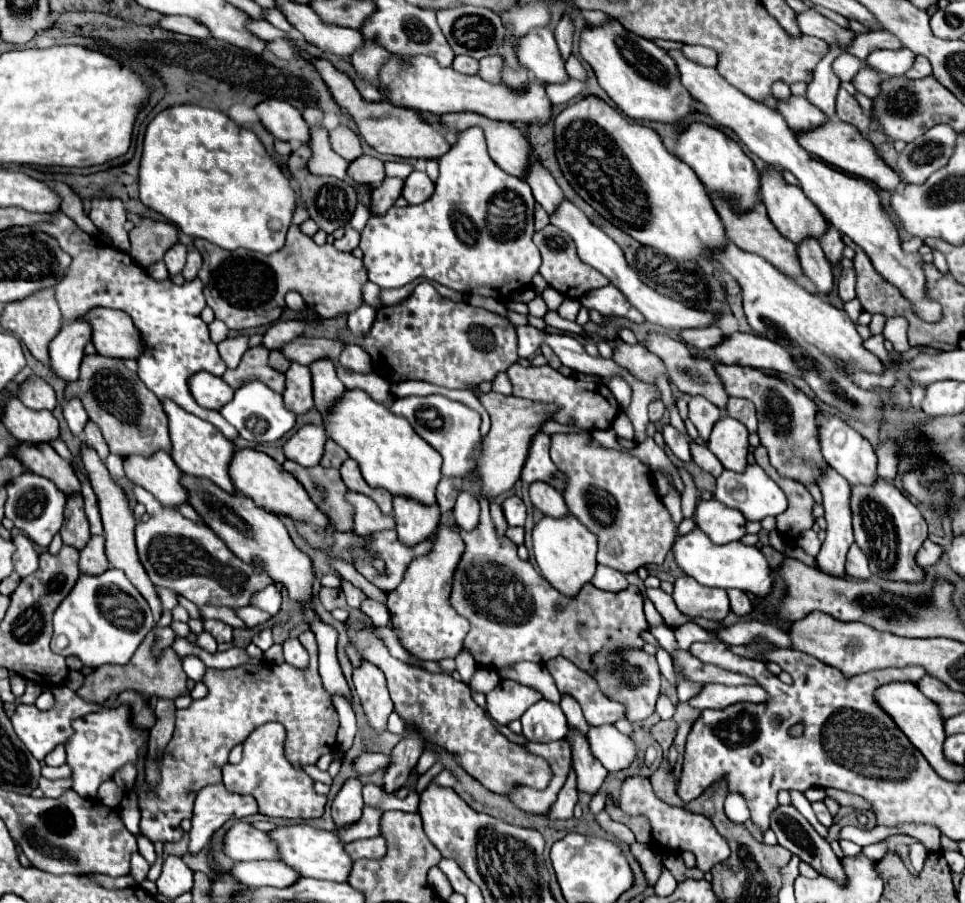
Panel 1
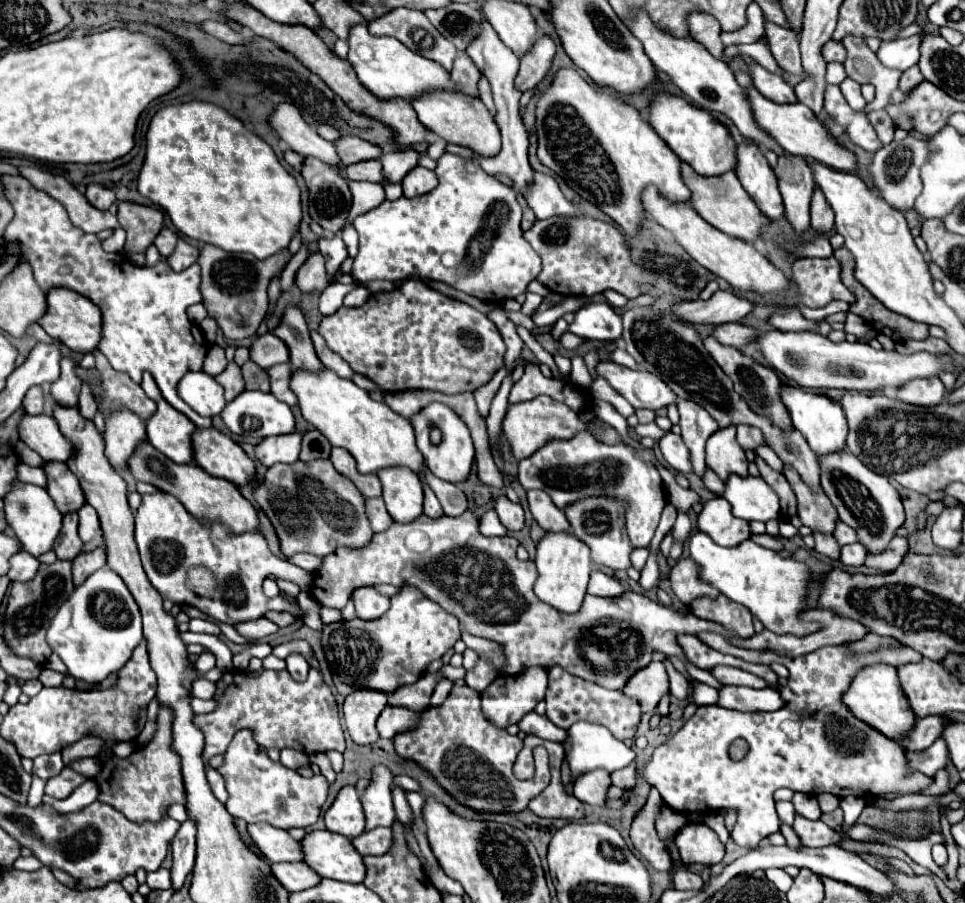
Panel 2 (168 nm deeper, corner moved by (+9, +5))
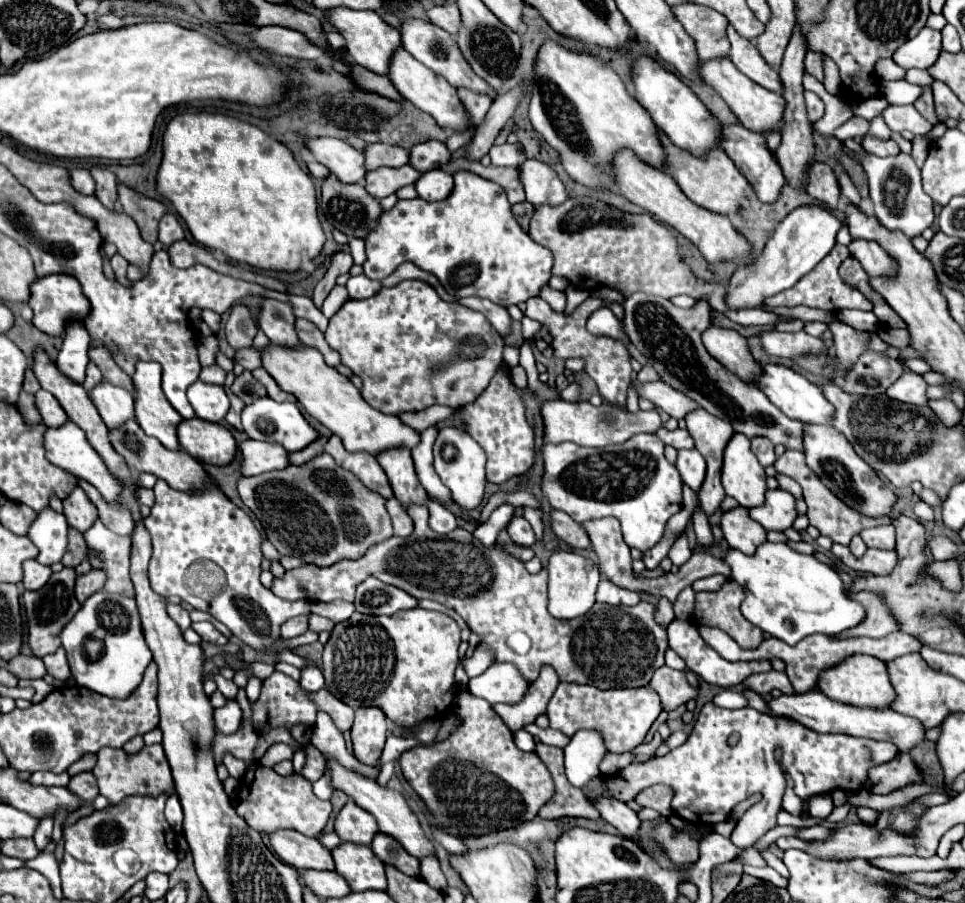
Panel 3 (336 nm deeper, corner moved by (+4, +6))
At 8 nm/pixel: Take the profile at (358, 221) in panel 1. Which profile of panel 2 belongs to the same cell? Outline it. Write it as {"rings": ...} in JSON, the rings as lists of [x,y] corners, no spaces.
{"rings":[[[345,226],[341,234],[343,234],[343,240],[345,240],[347,248],[349,248],[349,256],[355,256],[357,254],[357,232],[355,232],[355,228]]]}

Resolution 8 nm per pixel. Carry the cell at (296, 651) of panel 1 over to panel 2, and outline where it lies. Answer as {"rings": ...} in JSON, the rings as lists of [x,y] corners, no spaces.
{"rings":[[[293,652],[293,654],[289,654],[289,656],[285,658],[285,662],[287,662],[289,674],[291,674],[295,680],[305,680],[305,674],[307,674],[307,670],[309,670],[309,664],[307,664],[307,660],[305,660],[301,654]]]}

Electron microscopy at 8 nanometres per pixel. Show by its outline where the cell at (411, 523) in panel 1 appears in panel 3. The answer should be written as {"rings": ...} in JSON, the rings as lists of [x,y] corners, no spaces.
{"rings":[[[406,447],[386,449],[384,453],[376,455],[376,461],[388,475],[394,495],[404,507],[408,507],[410,503],[426,503],[428,495],[422,489],[418,475],[414,471],[410,449],[406,449]]]}

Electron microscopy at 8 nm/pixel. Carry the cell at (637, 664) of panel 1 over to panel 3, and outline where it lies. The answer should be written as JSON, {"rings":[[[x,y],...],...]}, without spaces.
{"rings":[[[660,667],[652,681],[650,681],[650,687],[660,695],[662,699],[662,705],[666,711],[672,711],[684,703],[688,703],[690,699],[696,699],[700,689],[692,687],[688,681],[686,681],[686,675],[682,671],[676,671],[676,669],[670,669],[670,667]]]}

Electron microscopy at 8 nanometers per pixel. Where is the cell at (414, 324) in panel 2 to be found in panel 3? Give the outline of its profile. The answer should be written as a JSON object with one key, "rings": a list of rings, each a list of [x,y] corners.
{"rings":[[[402,281],[400,285],[392,287],[392,289],[386,289],[382,287],[376,295],[368,297],[368,299],[348,299],[340,309],[338,313],[330,319],[330,325],[326,329],[326,341],[328,345],[340,353],[340,361],[342,365],[346,365],[354,375],[358,375],[362,379],[362,397],[378,411],[382,413],[388,413],[388,415],[400,415],[404,411],[422,411],[430,405],[448,405],[448,407],[462,407],[470,401],[474,401],[478,397],[478,393],[482,393],[486,389],[486,385],[490,383],[490,379],[494,377],[494,373],[498,371],[498,367],[502,365],[502,351],[504,351],[504,339],[498,335],[496,329],[492,329],[492,325],[486,321],[486,317],[474,309],[468,309],[464,305],[458,305],[458,303],[448,303],[448,301],[442,301],[438,297],[438,293],[424,281]]]}

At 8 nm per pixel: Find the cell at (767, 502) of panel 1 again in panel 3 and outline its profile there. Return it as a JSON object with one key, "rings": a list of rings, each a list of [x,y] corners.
{"rings":[[[776,489],[766,493],[762,507],[750,509],[750,517],[758,521],[766,531],[786,531],[796,519],[796,501],[790,493]]]}

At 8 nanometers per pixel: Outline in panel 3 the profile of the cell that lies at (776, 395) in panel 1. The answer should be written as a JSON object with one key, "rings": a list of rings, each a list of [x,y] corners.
{"rings":[[[710,325],[706,333],[702,333],[702,343],[716,361],[720,361],[732,373],[738,373],[738,377],[754,381],[754,377],[758,375],[760,365],[752,359],[748,343],[740,333]]]}

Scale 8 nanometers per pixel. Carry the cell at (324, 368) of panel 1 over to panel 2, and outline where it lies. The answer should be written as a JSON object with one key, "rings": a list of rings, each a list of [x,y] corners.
{"rings":[[[287,308],[279,328],[273,332],[289,346],[291,364],[297,370],[309,370],[309,372],[323,370],[321,360],[317,360],[305,318],[297,308]]]}

